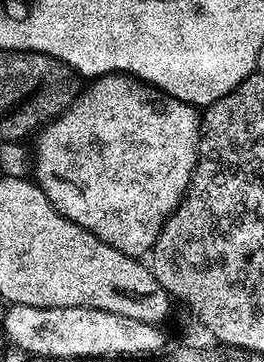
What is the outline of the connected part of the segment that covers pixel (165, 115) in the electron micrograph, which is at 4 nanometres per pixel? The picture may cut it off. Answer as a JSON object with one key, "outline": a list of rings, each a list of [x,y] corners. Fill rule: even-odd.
{"outline":[[[128,73],[103,75],[94,78],[90,83],[93,84],[90,87],[88,84],[61,115],[50,118],[40,128],[39,134],[41,136],[37,139],[37,148],[31,151],[31,175],[37,186],[43,189],[43,193],[60,215],[75,221],[75,225],[79,225],[83,229],[87,229],[95,237],[99,237],[99,241],[119,249],[119,253],[141,257],[144,256],[144,251],[145,254],[152,252],[163,225],[169,220],[170,213],[181,204],[181,198],[185,196],[185,190],[189,187],[189,178],[193,176],[193,166],[197,160],[197,143],[201,140],[199,111],[198,108],[193,106],[192,102],[171,97],[167,92],[160,91],[158,87],[152,86]]]}

